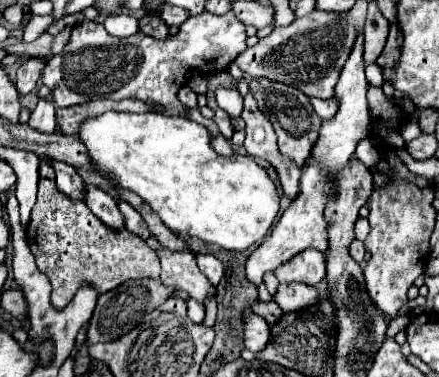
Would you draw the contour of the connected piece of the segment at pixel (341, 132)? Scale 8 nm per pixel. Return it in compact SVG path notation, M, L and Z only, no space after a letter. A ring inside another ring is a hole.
M358 34L334 88L334 98L338 100L338 112L334 114L334 118L322 120L320 136L312 148L312 154L306 162L306 170L300 178L300 192L284 210L276 226L272 228L270 238L266 238L246 262L246 276L256 286L262 284L262 276L266 272L274 272L276 266L288 262L288 258L296 256L298 252L306 248L316 248L320 252L328 250L330 224L324 216L324 208L328 200L336 196L334 174L338 174L350 162L358 142L370 136L370 110L368 110L366 90L368 90L368 80L364 76L364 34Z

